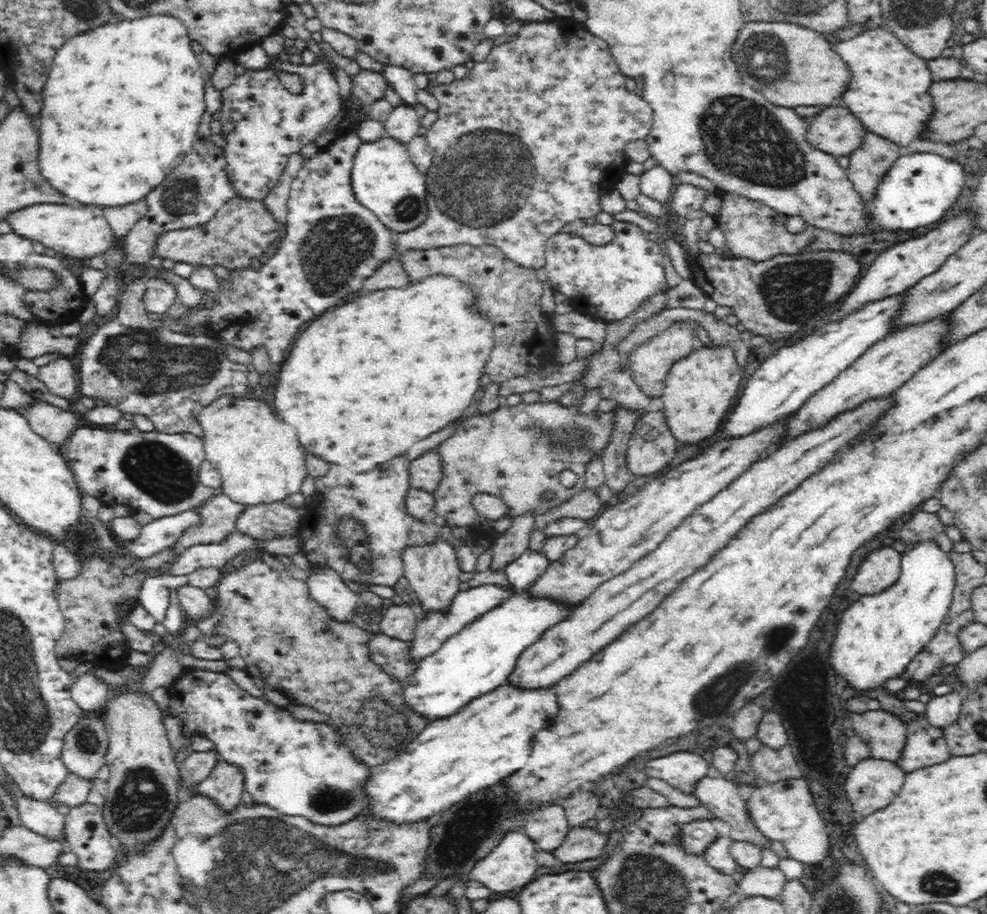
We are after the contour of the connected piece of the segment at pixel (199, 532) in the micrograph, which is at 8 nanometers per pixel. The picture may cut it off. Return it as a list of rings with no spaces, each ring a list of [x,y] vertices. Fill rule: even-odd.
[[[220,492],[197,508],[202,515],[202,526],[186,530],[178,542],[172,546],[176,554],[184,549],[201,544],[224,542],[236,531],[236,522],[248,505],[234,502],[229,496]]]

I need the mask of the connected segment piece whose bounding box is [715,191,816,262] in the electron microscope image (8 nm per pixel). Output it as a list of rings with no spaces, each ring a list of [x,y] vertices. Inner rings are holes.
[[[718,191],[717,195],[722,200],[722,204],[715,216],[716,223],[728,241],[728,249],[736,257],[762,262],[778,255],[793,255],[803,252],[804,247],[816,240],[815,227],[808,226],[802,232],[791,233],[784,225],[786,217],[780,216],[780,213],[776,213],[763,202],[751,201],[725,191]]]

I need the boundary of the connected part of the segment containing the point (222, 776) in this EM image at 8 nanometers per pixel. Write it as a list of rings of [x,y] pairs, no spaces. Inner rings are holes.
[[[220,761],[208,778],[202,780],[193,793],[208,798],[220,807],[224,815],[230,815],[242,804],[244,775],[231,764]]]

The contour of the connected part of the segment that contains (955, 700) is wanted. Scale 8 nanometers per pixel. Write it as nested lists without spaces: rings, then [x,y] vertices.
[[[937,690],[926,704],[925,712],[932,725],[944,728],[958,720],[962,712],[964,698],[960,692],[952,690]]]

